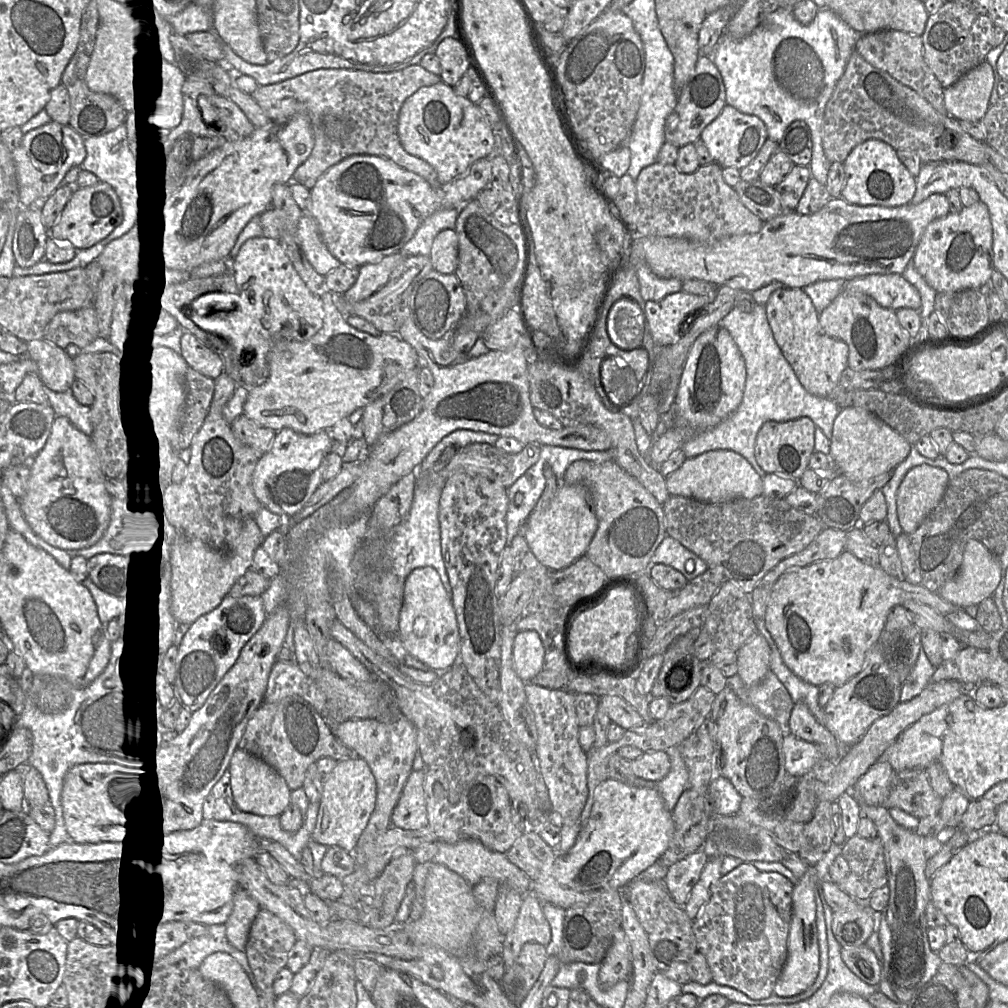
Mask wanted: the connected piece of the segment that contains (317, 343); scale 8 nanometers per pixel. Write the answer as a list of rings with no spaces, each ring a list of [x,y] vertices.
[[[324,290],[320,297],[323,302],[322,328],[307,341],[275,342],[268,354],[268,380],[258,387],[248,389],[244,415],[262,427],[274,431],[290,428],[305,435],[330,431],[337,422],[348,418],[356,409],[365,408],[402,381],[409,371],[420,367],[415,349],[397,334],[382,333],[372,336],[359,331],[348,324],[347,317],[335,305],[331,291]]]

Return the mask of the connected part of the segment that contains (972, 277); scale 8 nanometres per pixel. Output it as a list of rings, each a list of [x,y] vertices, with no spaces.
[[[982,201],[963,207],[958,213],[931,221],[916,247],[912,264],[937,292],[979,289],[990,279],[993,266],[993,230],[988,207]]]

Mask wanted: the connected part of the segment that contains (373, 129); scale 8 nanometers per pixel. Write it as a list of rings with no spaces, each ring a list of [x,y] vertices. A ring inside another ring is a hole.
[[[419,64],[388,72],[369,72],[343,68],[321,68],[272,85],[260,85],[251,94],[271,122],[282,123],[295,114],[306,114],[312,124],[315,144],[312,153],[293,174],[293,181],[312,189],[317,180],[332,166],[353,155],[380,156],[413,172],[438,190],[441,183],[434,168],[424,160],[408,154],[398,137],[398,114],[404,101],[418,89],[441,81],[440,76]]]

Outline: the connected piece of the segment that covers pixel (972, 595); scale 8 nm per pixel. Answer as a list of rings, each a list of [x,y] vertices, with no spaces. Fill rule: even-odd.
[[[970,539],[958,573],[939,590],[940,596],[964,610],[992,597],[1001,580],[999,556],[980,541]]]

